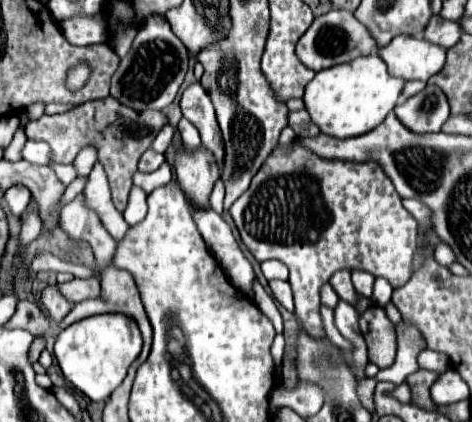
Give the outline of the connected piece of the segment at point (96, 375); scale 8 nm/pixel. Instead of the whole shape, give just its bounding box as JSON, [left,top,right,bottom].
[55,314,143,402]

